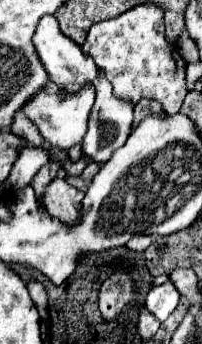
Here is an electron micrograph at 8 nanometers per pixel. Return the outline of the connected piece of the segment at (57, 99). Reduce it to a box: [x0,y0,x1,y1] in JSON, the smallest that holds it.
[23,83,95,149]

